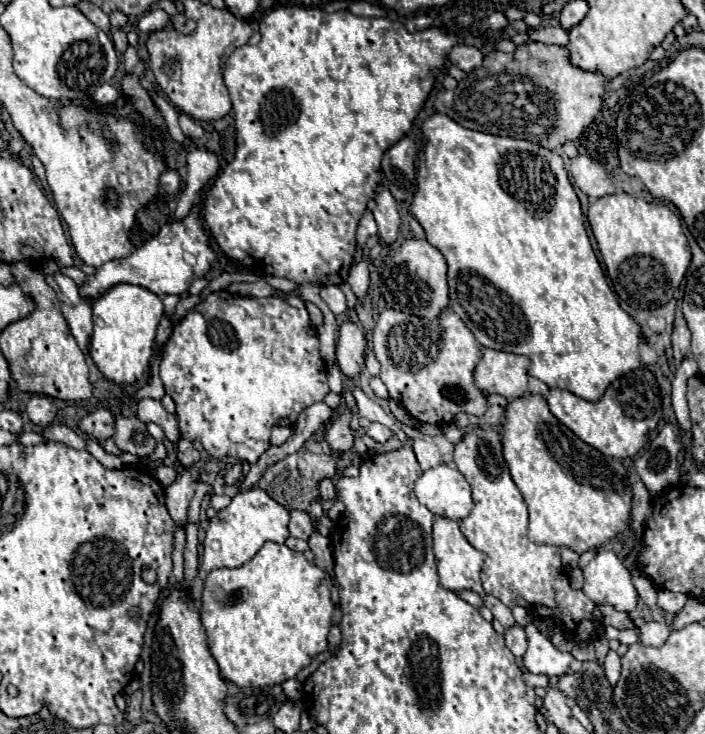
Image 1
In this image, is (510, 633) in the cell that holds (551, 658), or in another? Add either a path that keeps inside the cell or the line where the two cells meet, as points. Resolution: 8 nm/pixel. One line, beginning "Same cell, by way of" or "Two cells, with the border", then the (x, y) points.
Two cells, with the border (521, 658), (524, 656), (524, 653), (527, 649), (527, 637), (524, 629)

